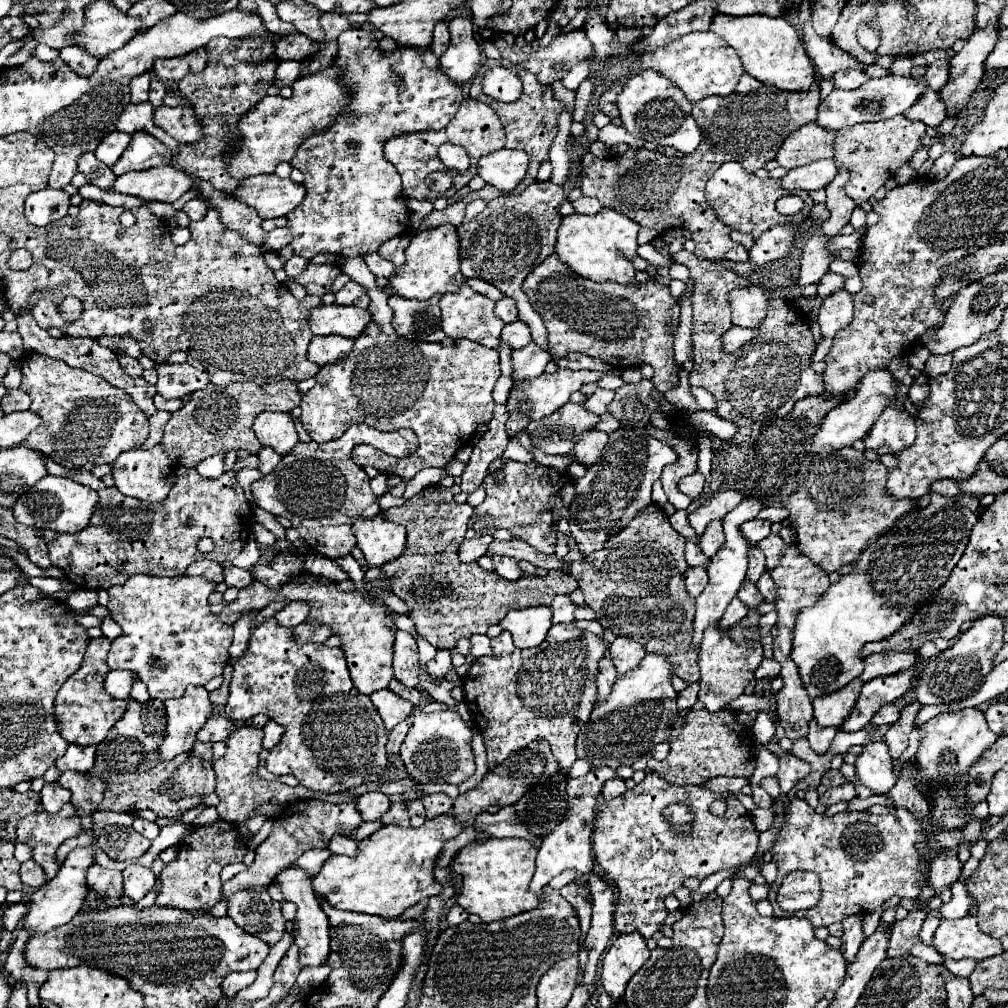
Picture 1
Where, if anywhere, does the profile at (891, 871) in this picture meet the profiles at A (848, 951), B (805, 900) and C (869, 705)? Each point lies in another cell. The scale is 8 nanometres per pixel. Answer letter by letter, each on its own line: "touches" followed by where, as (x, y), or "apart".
A: touches (851, 915)
B: touches (786, 876)
C: apart

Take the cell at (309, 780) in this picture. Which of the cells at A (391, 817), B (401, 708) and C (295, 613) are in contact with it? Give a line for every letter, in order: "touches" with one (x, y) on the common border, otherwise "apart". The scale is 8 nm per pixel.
A: apart
B: touches (378, 713)
C: touches (281, 625)

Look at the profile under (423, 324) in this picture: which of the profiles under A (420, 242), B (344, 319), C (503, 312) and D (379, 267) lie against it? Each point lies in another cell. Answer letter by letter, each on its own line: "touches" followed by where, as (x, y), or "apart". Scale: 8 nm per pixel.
A: touches (413, 298)
B: apart
C: apart
D: apart

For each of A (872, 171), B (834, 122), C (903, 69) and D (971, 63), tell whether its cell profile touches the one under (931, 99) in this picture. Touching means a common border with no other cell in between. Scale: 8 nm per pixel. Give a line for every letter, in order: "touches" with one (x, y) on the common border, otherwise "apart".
A: touches (915, 120)
B: touches (915, 101)
C: apart
D: touches (943, 102)

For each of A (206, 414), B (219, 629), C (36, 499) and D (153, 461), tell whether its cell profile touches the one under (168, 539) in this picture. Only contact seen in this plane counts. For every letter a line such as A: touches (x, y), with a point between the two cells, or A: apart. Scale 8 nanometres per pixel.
A: touches (186, 466)
B: touches (147, 574)
C: touches (81, 483)
D: touches (146, 500)

